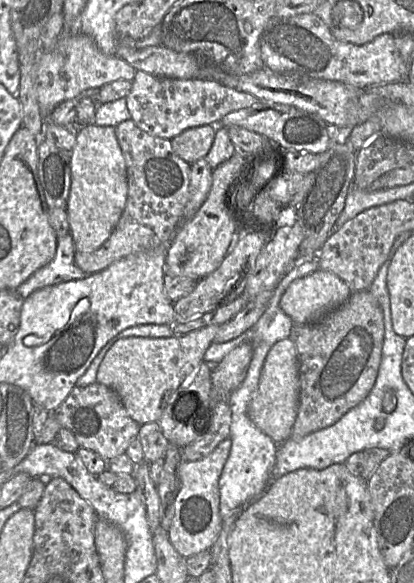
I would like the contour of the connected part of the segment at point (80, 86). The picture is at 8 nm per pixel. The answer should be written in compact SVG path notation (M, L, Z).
M68 34L60 36L57 45L50 50L42 50L36 64L36 89L42 114L50 117L52 111L61 103L78 98L81 93L90 88L101 88L117 80L132 81L136 69L118 55L103 53L87 35Z

